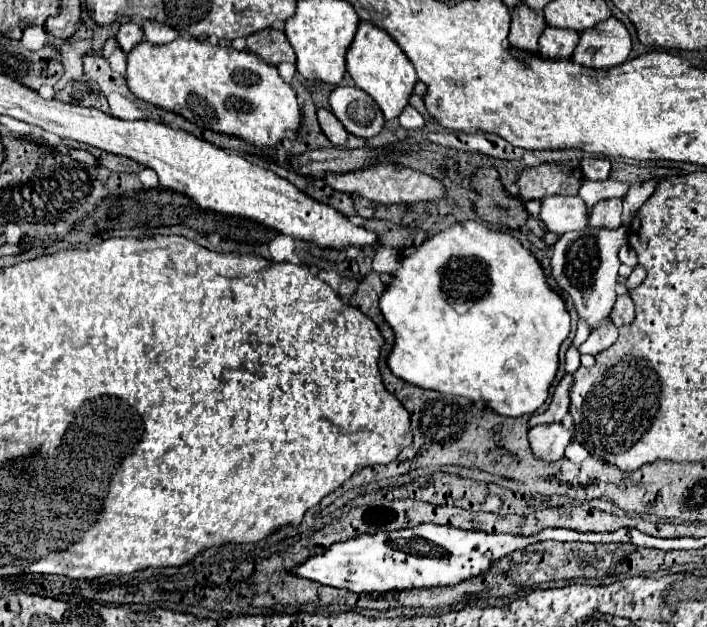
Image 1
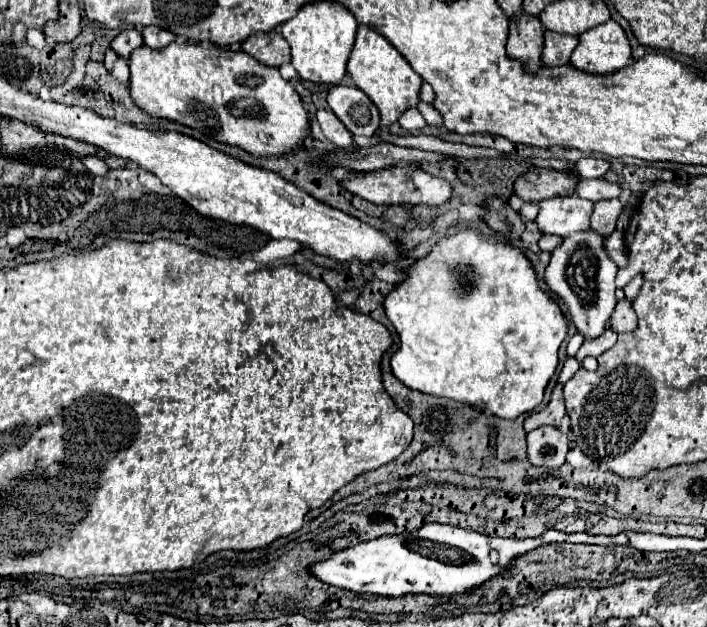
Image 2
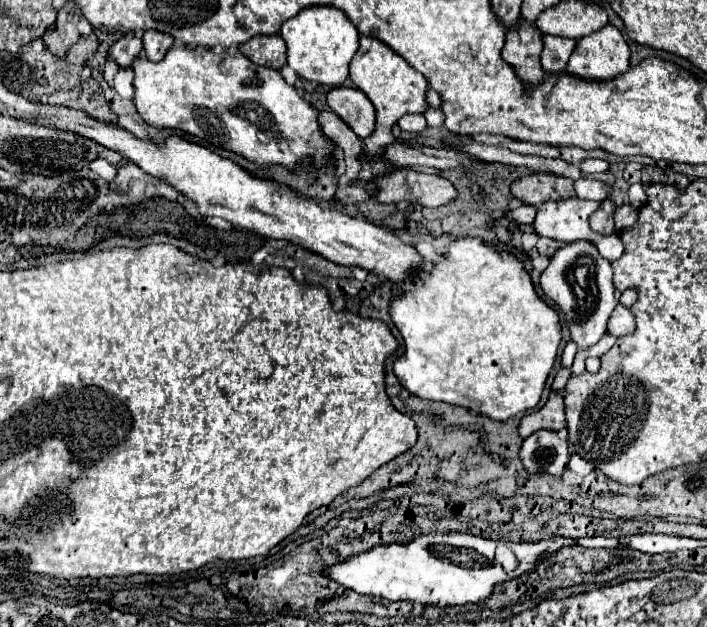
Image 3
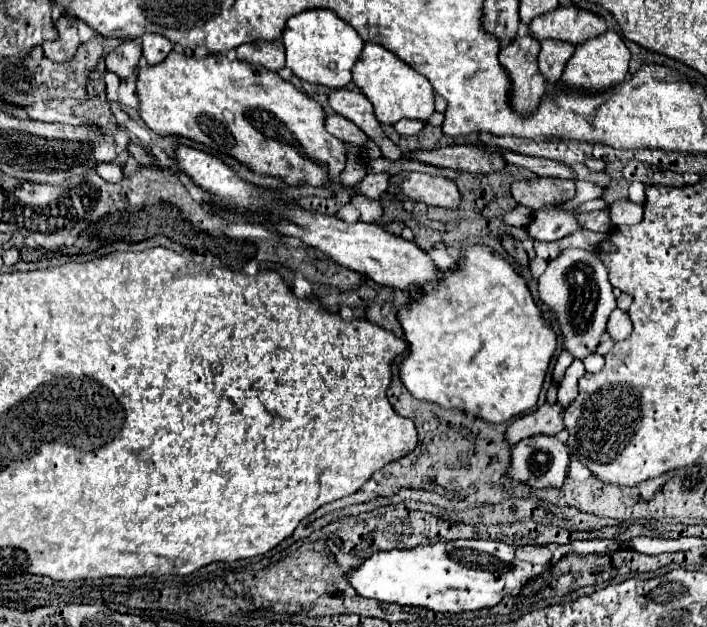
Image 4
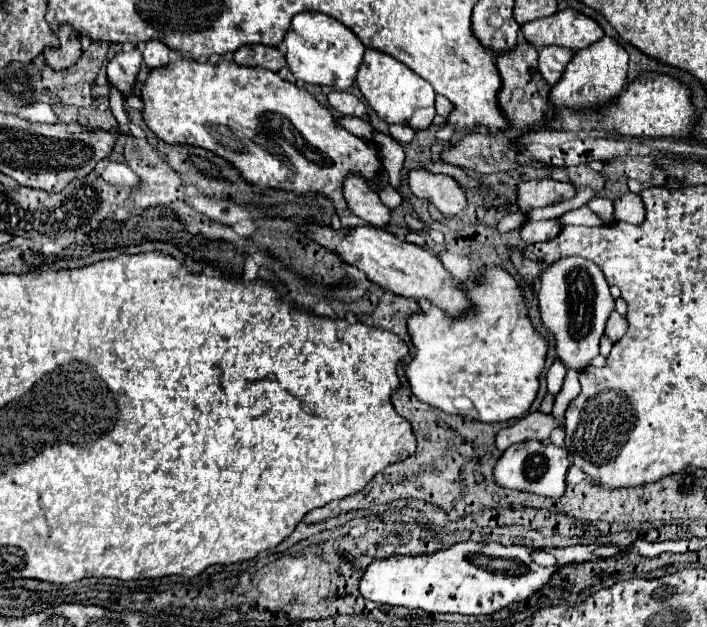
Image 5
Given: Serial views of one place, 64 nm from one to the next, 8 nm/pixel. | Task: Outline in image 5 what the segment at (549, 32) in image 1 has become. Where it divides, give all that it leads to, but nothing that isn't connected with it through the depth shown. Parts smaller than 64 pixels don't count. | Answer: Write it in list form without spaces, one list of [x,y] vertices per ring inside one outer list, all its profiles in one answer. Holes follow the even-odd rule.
[[[552,46],[552,48],[540,48],[538,70],[540,70],[542,78],[550,86],[554,86],[560,80],[562,72],[564,72],[564,68],[570,62],[572,56],[574,56],[574,52],[568,52],[568,48],[556,48],[556,46]]]

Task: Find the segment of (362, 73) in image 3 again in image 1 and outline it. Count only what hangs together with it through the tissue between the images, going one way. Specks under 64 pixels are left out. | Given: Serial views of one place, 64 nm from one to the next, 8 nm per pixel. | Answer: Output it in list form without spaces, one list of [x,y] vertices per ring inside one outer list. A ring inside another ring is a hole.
[[[360,22],[354,42],[346,52],[346,70],[356,82],[356,86],[376,100],[386,120],[400,116],[402,108],[408,104],[408,96],[414,88],[414,82],[418,80],[412,62],[408,60],[408,56],[404,56],[396,40],[392,40],[392,36],[384,32],[384,28],[376,28],[376,24],[368,22]]]

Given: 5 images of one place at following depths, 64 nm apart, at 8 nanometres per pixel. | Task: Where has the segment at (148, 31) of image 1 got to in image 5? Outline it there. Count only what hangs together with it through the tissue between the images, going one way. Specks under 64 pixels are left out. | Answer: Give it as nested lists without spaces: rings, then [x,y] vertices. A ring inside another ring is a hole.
[[[148,40],[148,44],[144,44],[144,64],[150,70],[166,66],[168,62],[170,62],[170,48],[166,44],[160,44],[158,40]]]

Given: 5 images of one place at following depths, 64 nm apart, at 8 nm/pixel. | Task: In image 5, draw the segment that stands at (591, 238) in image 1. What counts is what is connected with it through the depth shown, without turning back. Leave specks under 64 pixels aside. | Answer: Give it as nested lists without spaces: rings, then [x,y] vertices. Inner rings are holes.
[[[570,256],[550,264],[540,274],[540,314],[544,326],[556,338],[556,354],[566,368],[586,368],[598,354],[598,342],[604,336],[606,320],[614,312],[614,296],[604,280],[604,272],[580,256]]]

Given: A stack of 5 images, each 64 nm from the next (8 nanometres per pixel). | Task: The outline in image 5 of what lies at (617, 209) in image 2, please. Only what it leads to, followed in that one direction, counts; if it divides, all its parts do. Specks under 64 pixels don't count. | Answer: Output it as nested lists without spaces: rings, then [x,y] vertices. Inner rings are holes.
[[[588,206],[566,212],[560,220],[564,224],[574,224],[574,226],[604,226],[604,220],[600,220],[600,216],[596,216]]]

